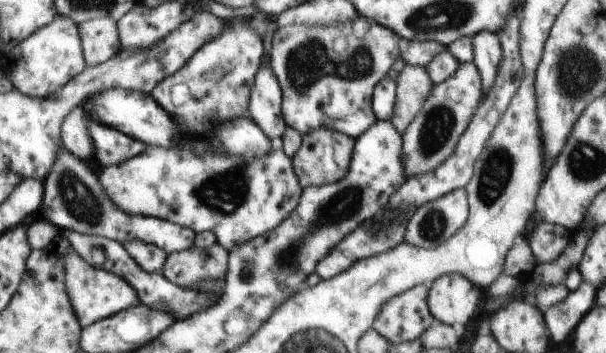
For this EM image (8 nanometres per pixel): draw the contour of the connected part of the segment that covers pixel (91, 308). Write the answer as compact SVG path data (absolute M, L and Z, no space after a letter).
M76 249L68 250L65 255L65 287L81 328L88 328L102 318L114 316L140 303L136 290L126 280L122 280L117 274L112 274L103 268L88 264Z

